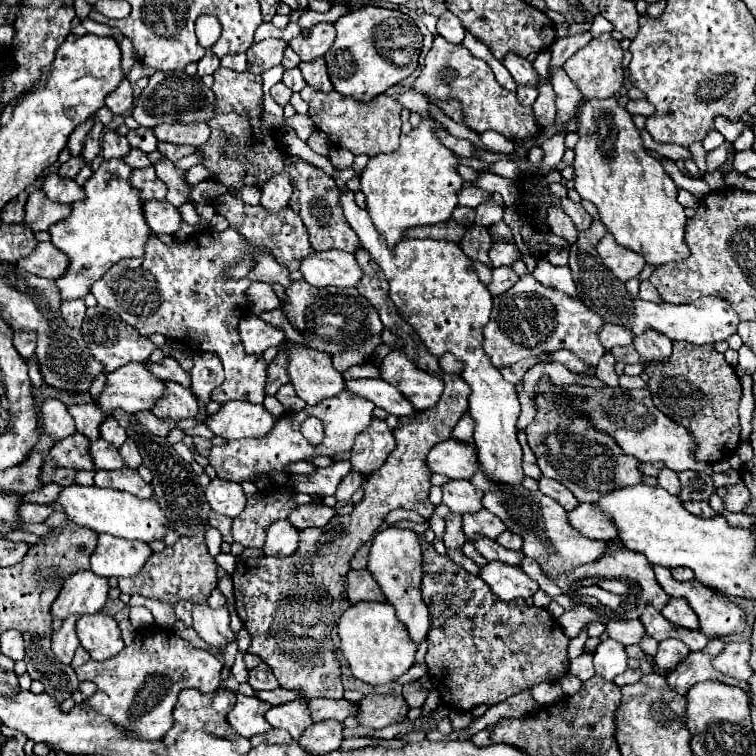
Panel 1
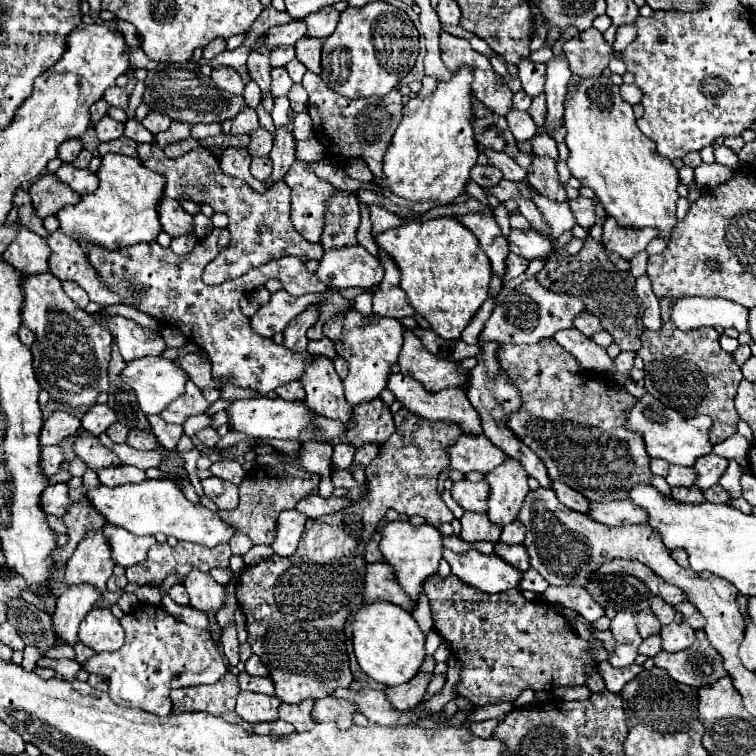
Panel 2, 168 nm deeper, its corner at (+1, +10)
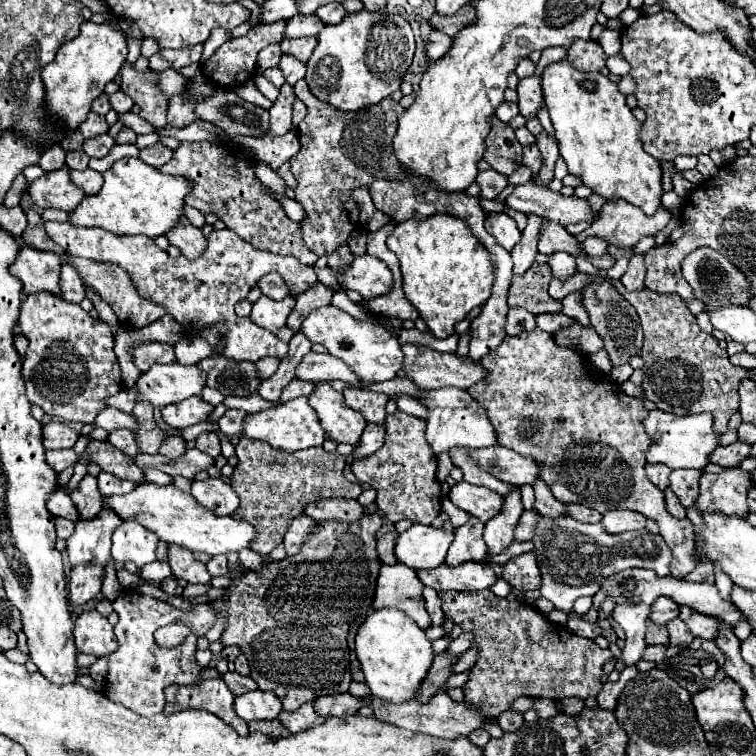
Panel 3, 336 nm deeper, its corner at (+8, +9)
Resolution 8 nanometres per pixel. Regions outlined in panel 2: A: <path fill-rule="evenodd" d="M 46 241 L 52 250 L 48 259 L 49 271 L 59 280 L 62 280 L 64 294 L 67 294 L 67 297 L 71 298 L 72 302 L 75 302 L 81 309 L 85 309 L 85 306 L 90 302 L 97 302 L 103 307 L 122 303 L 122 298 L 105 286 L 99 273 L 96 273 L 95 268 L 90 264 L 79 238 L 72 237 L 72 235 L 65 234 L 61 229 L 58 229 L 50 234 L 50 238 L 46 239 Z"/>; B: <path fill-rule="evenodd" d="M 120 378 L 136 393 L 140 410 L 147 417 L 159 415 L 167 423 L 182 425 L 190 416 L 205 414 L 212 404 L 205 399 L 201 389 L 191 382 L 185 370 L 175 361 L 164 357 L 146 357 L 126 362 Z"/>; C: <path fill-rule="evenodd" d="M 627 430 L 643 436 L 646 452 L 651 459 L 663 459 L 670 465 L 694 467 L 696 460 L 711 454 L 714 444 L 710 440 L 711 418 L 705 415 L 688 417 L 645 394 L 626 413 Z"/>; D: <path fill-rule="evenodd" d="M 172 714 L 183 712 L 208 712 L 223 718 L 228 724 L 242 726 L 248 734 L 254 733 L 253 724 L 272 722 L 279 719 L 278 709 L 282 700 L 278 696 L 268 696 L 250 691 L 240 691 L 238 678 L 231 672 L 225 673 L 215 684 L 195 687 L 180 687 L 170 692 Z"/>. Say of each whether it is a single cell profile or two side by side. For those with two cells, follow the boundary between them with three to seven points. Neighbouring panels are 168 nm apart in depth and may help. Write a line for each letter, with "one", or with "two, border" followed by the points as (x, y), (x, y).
A: two, border (62, 281), (74, 281), (84, 291), (90, 301)
B: two, border (189, 379), (185, 384), (185, 391), (158, 414)
C: one
D: two, border (240, 691), (236, 695), (234, 709), (239, 716), (252, 725)

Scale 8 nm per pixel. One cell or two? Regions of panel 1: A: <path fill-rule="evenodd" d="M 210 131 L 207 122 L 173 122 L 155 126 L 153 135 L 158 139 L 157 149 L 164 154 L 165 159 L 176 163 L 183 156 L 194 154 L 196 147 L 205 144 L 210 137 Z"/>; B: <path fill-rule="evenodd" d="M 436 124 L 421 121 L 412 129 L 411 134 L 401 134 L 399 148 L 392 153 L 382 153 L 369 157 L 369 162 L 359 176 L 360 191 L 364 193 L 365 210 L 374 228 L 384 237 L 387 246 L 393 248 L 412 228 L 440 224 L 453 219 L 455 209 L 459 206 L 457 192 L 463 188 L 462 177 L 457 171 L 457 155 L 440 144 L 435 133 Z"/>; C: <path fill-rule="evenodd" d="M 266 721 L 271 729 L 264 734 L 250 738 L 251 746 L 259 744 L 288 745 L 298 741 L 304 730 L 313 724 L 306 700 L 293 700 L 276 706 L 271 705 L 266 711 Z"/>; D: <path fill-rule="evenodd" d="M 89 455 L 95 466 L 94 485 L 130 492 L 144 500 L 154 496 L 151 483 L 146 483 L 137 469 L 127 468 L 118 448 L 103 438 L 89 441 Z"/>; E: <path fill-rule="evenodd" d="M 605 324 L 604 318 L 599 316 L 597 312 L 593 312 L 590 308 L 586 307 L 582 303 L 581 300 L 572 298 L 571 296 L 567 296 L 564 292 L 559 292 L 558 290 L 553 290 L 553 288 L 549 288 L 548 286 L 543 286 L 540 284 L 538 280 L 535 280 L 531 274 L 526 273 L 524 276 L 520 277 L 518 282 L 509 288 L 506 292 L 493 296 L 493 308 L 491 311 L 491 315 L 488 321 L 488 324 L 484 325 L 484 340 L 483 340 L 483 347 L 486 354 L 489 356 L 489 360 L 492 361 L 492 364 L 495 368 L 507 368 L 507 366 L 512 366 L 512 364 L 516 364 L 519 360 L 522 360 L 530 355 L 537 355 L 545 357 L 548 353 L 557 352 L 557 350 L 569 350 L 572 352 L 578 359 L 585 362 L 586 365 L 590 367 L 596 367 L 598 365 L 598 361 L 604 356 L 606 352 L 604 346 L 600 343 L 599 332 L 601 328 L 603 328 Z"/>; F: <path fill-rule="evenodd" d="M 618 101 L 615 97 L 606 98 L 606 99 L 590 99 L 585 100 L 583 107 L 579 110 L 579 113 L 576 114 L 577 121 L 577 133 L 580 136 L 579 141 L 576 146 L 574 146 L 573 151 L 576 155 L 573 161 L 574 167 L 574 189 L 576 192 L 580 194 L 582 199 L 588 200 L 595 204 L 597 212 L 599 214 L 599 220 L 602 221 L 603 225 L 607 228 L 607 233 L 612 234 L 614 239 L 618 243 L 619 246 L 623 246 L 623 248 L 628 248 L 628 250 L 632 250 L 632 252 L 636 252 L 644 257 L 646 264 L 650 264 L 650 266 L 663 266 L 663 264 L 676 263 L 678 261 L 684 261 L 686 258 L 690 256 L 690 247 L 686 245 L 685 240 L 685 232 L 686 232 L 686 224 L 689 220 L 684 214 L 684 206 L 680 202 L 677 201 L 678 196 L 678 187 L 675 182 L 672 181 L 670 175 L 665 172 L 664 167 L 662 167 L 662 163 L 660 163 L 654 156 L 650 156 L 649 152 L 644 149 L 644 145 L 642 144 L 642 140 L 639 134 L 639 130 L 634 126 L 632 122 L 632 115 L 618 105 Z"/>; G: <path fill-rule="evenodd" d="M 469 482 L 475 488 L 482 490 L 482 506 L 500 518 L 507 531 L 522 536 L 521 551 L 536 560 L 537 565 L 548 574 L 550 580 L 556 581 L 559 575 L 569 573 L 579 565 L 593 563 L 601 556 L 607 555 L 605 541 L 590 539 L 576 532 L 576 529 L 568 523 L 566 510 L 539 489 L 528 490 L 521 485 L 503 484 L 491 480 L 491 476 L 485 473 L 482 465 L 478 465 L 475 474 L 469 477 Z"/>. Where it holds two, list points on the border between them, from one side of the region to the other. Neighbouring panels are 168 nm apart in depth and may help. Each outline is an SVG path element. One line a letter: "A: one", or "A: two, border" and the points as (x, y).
A: two, border (158, 141), (189, 144), (195, 147)
B: one
C: two, border (271, 729), (273, 727), (282, 728), (293, 740)
D: two, border (125, 467), (97, 469), (95, 471)
E: one
F: one
G: one

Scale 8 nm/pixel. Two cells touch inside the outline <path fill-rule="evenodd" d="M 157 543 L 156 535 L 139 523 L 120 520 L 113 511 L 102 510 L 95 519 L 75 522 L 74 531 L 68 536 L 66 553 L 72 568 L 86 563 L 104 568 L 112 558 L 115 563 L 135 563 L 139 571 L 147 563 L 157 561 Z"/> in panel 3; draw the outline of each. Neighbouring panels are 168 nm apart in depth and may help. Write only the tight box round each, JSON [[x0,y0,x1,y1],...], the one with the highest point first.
[[66,510,123,568],[111,521,157,570]]

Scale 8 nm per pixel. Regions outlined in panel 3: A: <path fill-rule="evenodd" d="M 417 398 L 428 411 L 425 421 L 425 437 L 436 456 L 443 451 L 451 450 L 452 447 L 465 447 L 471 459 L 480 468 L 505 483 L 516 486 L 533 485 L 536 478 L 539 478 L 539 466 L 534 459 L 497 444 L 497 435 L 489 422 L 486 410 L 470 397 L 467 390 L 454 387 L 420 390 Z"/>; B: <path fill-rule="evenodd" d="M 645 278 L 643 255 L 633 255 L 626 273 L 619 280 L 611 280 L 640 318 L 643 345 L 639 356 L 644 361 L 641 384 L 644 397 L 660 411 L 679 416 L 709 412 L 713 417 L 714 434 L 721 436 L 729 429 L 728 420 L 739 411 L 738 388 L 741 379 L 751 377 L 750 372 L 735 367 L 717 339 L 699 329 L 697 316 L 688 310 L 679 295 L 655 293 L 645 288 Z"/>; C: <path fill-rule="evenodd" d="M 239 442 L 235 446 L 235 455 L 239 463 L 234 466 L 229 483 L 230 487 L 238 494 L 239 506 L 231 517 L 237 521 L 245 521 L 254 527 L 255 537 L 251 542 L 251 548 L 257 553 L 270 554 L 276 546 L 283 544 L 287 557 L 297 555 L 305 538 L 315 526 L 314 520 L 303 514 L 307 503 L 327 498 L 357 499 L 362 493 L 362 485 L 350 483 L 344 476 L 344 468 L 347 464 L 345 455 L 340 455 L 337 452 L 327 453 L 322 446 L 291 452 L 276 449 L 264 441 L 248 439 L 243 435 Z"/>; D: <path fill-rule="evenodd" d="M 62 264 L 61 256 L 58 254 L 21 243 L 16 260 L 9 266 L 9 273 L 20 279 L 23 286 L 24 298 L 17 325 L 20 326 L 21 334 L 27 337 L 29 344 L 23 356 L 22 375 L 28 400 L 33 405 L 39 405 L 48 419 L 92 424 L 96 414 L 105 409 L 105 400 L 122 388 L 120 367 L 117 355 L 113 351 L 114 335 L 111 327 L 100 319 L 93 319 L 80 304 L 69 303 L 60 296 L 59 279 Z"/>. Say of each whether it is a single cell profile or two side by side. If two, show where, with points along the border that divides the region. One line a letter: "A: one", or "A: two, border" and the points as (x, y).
A: two, border (496, 444), (481, 446), (467, 448)
B: two, border (619, 280), (628, 291), (644, 288)
C: two, border (302, 514), (294, 515), (288, 521), (281, 540), (282, 543)
D: two, border (59, 296), (47, 290), (40, 290), (27, 294), (24, 297)

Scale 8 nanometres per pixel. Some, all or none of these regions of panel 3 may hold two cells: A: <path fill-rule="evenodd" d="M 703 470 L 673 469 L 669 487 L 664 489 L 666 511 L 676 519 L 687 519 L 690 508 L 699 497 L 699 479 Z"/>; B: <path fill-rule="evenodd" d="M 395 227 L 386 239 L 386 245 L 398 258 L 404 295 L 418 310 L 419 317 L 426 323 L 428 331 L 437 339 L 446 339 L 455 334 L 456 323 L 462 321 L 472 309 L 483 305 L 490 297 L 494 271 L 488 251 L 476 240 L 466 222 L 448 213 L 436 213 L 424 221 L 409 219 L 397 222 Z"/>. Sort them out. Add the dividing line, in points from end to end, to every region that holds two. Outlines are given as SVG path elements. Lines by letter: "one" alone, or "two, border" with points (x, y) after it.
A: two, border (669, 485), (678, 497), (686, 508)
B: one

